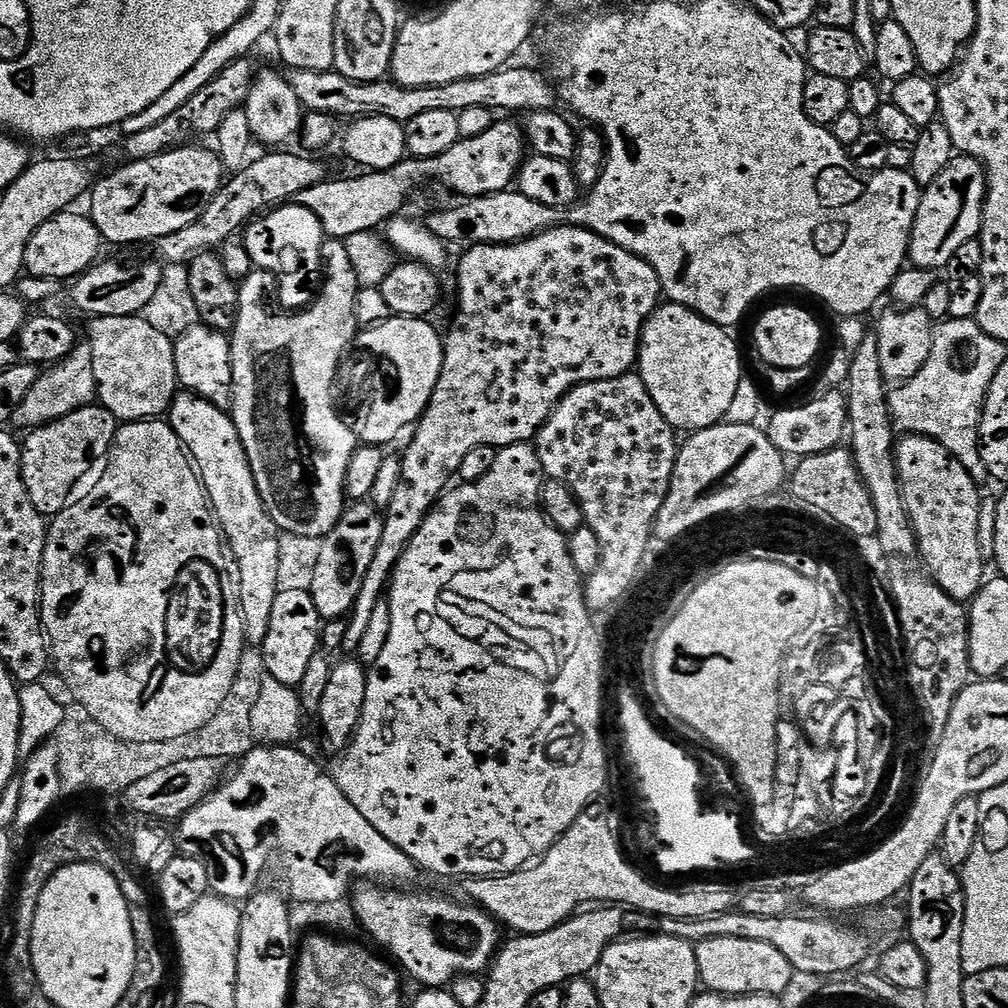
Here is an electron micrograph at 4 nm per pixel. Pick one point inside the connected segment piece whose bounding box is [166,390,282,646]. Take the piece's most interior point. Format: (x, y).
(210, 438)

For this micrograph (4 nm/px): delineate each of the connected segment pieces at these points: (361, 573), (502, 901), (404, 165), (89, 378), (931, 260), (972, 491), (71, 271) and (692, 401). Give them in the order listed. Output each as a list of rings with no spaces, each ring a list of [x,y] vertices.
[[[352,502],[345,507],[334,530],[330,530],[330,534],[320,540],[318,566],[314,566],[310,591],[318,606],[321,621],[343,621],[351,613],[358,598],[358,590],[362,588],[366,570],[370,570],[374,550],[382,538],[383,525],[384,517],[379,507],[376,509],[372,502]]]
[[[584,811],[576,822],[566,829],[563,836],[531,866],[525,866],[501,876],[478,876],[469,879],[467,881],[468,892],[473,896],[469,897],[503,927],[505,924],[506,927],[513,928],[511,930],[513,933],[526,936],[542,934],[546,930],[558,926],[577,910],[595,905],[597,902],[619,904],[627,906],[629,909],[641,908],[644,912],[657,912],[660,918],[673,917],[682,921],[701,919],[708,915],[721,915],[723,912],[733,911],[737,907],[737,893],[732,893],[726,885],[719,884],[716,880],[706,881],[704,890],[688,892],[663,888],[662,885],[655,884],[650,877],[643,876],[631,864],[633,862],[631,859],[622,857],[619,840],[608,840],[608,836],[600,836],[600,832],[593,832],[591,829],[593,824],[604,824],[604,820],[592,819],[592,816]]]
[[[493,122],[482,134],[460,139],[440,156],[428,159],[406,158],[389,172],[365,171],[360,174],[364,176],[352,176],[349,180],[325,178],[321,184],[302,190],[294,200],[318,216],[325,237],[344,240],[350,234],[387,225],[403,209],[400,207],[407,202],[408,195],[415,188],[422,187],[428,179],[441,180],[450,191],[457,192],[460,198],[509,191],[525,159],[526,141],[521,125]]]
[[[82,340],[71,355],[55,365],[47,367],[40,376],[33,379],[21,401],[13,407],[11,425],[23,430],[40,427],[49,420],[65,416],[74,409],[87,407],[97,397],[94,378],[92,348],[89,341]]]
[[[953,155],[952,161],[923,189],[912,240],[908,243],[907,259],[915,267],[941,270],[951,265],[962,242],[977,239],[984,217],[984,195],[988,193],[988,175],[975,156]]]
[[[905,435],[896,446],[896,473],[900,479],[900,493],[908,516],[912,519],[912,531],[916,533],[918,556],[924,559],[923,567],[934,583],[942,586],[946,594],[961,602],[971,601],[986,580],[986,560],[979,550],[978,522],[982,505],[981,489],[974,478],[963,468],[958,458],[946,450],[946,446],[928,436]]]
[[[76,210],[60,213],[50,218],[30,238],[26,246],[24,266],[29,276],[46,278],[57,282],[75,281],[101,259],[102,237],[98,226],[87,215],[79,216]]]
[[[671,302],[661,303],[652,317],[644,324],[644,332],[640,335],[640,355],[638,357],[638,374],[658,410],[672,425],[673,429],[685,428],[685,433],[701,432],[721,423],[730,410],[730,401],[738,391],[738,382],[742,378],[740,372],[740,348],[731,340],[729,329],[712,324],[704,316],[691,312],[686,306]]]

